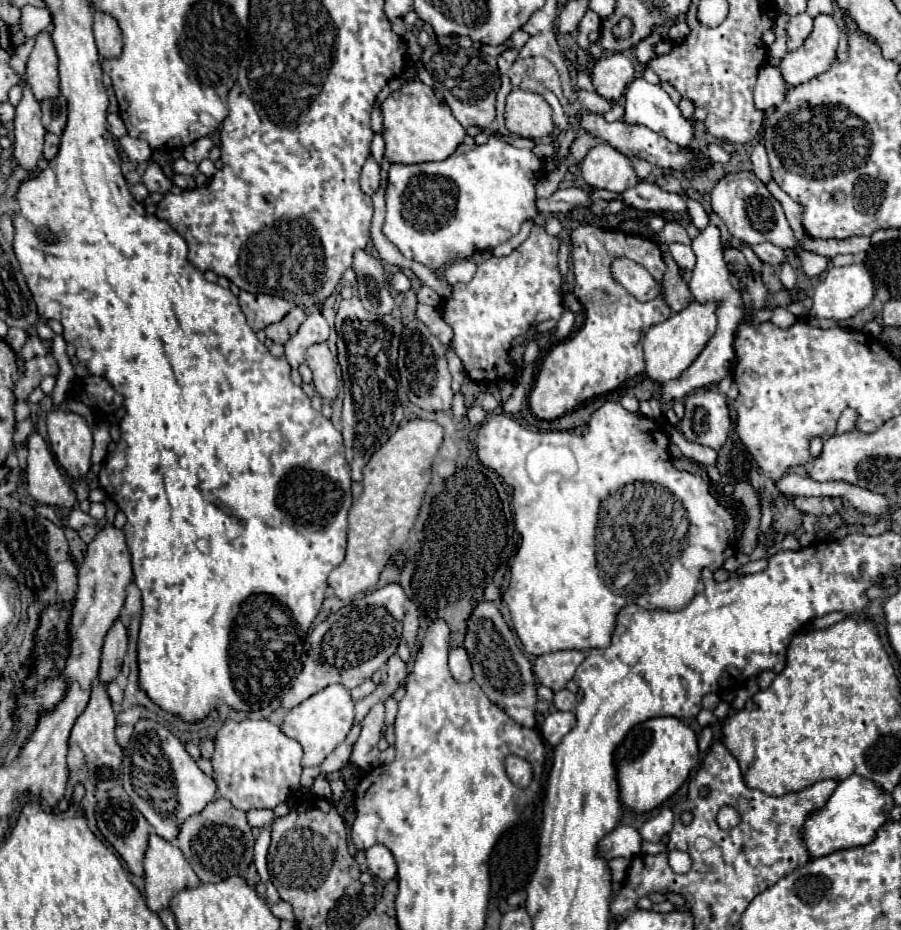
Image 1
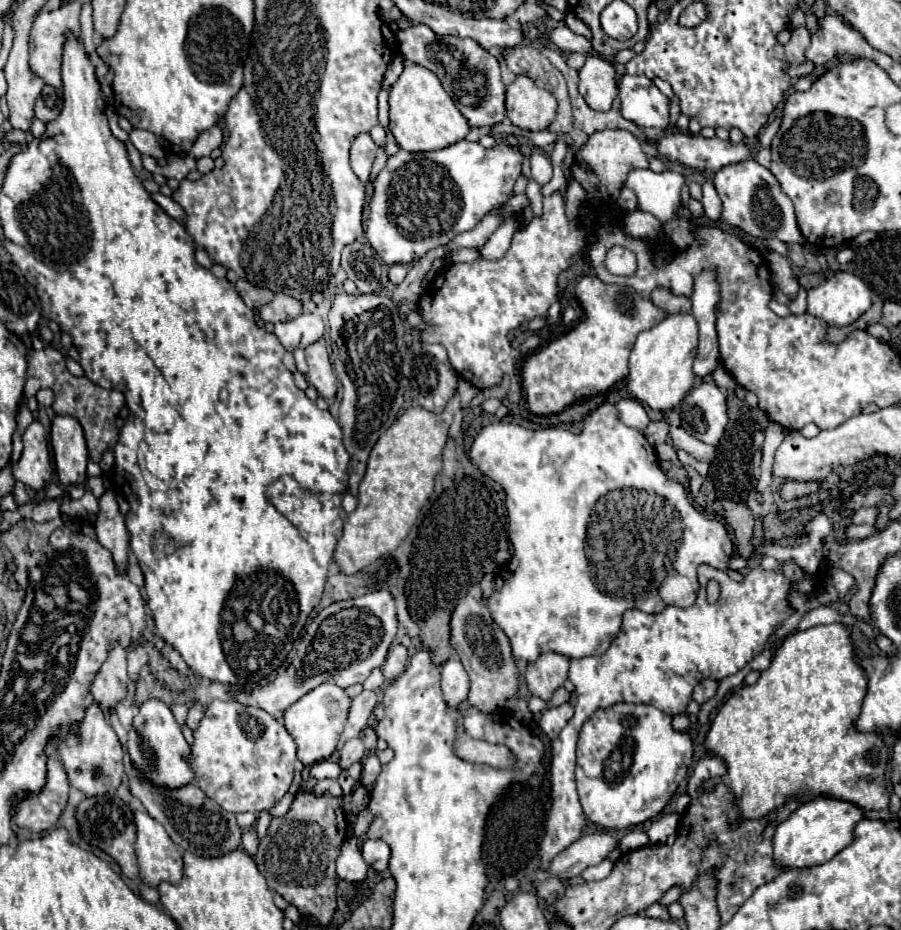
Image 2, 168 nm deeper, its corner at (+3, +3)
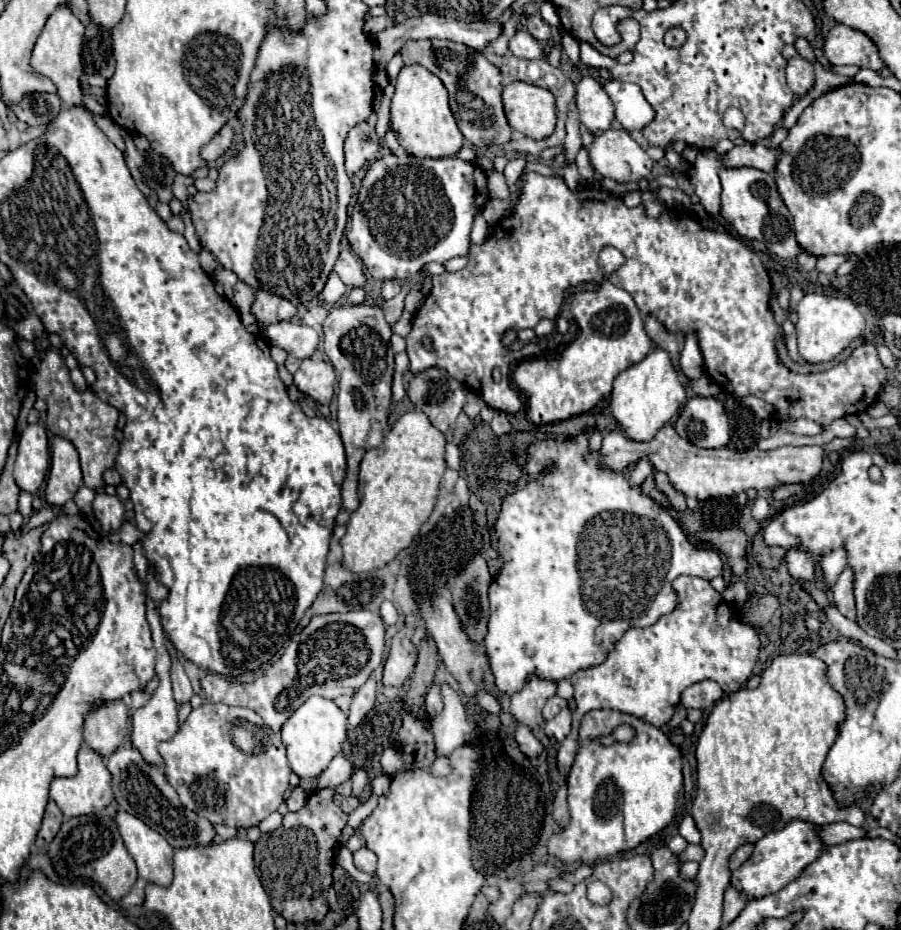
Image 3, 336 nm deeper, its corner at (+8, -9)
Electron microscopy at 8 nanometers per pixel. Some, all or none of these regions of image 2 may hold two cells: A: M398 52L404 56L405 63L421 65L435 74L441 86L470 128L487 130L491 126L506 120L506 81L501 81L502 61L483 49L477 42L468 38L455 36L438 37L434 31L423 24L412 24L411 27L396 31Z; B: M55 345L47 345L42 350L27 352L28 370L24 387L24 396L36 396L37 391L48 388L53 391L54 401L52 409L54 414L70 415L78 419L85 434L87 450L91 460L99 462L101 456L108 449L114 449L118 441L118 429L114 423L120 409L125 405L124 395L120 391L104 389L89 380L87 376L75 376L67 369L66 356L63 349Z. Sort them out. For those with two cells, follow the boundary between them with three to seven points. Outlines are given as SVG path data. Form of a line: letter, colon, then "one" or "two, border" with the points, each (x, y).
A: one
B: one

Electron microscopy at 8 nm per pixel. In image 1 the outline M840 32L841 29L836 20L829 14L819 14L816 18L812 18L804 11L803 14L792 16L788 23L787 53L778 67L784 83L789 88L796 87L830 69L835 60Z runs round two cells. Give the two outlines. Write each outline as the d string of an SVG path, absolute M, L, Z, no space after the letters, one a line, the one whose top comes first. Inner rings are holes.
M804 11L792 16L788 23L787 51L793 52L804 45L804 41L813 30L813 18Z
M819 14L813 18L813 30L796 51L787 51L778 67L789 88L805 84L823 74L835 60L841 29L833 16Z

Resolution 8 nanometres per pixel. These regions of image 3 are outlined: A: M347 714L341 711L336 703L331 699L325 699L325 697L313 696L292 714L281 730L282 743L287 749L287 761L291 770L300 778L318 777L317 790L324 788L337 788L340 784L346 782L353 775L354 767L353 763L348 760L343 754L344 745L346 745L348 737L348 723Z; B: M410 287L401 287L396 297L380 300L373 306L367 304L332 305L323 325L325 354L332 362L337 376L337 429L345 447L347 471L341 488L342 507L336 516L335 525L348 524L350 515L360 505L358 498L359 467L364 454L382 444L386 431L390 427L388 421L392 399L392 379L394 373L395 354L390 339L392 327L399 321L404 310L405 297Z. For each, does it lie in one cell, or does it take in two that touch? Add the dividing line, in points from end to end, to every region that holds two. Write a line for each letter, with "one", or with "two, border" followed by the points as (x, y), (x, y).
A: two, border (342, 754), (339, 753), (318, 776)
B: two, border (378, 303), (383, 318), (391, 327)

